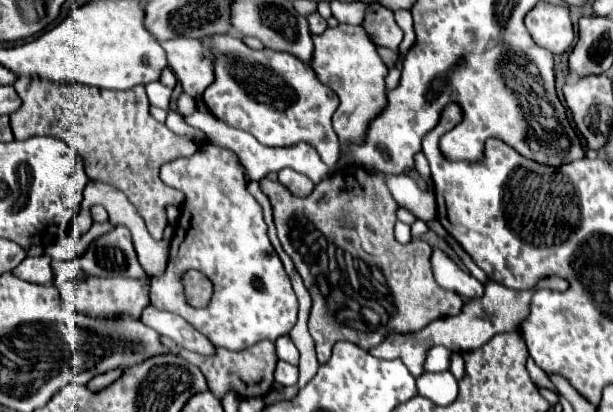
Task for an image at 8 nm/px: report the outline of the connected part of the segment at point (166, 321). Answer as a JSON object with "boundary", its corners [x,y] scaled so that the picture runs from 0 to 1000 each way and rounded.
{"boundary":[[[240,740],[230,779],[243,794],[250,794],[253,803],[259,803],[263,813],[282,818],[289,837],[308,847],[308,852],[321,852],[328,862],[344,862],[351,857],[351,842],[341,833],[341,823],[334,823],[328,808],[321,808],[299,769],[276,760],[276,755],[263,755],[250,740]]]}

